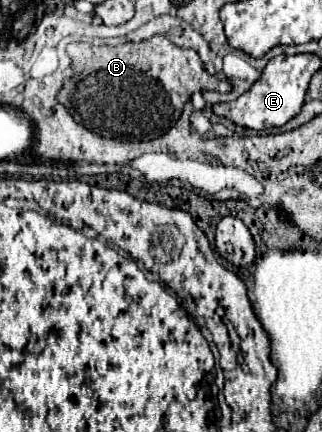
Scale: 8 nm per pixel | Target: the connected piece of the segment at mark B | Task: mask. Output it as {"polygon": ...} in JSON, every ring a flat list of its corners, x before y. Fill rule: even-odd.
{"polygon":[[156,35,148,41,140,43,124,43,124,45,90,45,90,43,70,43,66,53,72,59,74,75,60,89,58,103,62,103,80,125,88,131,120,141,150,141,164,135,182,113,184,103,190,99,194,91,198,91,200,75,204,75,204,65,196,51,176,47,164,35]]}

